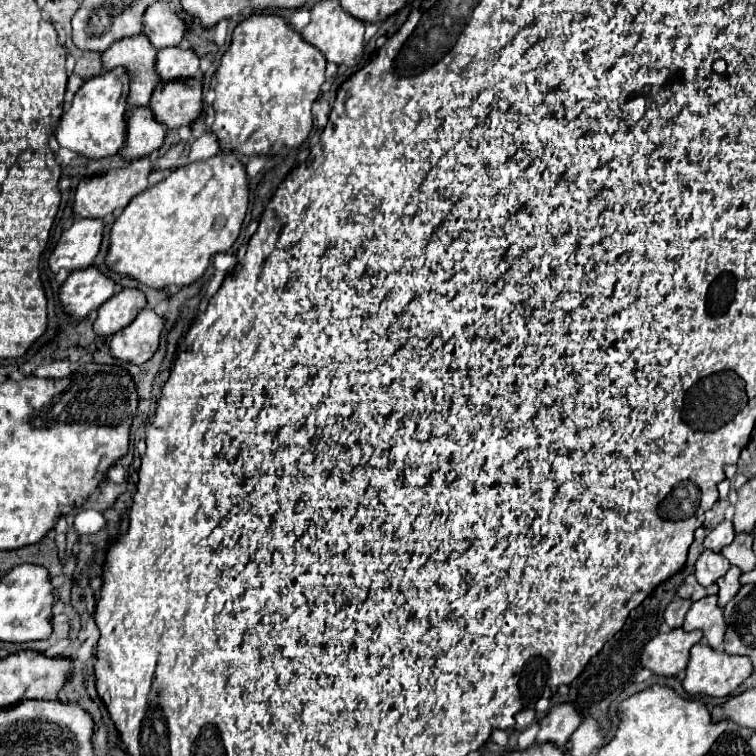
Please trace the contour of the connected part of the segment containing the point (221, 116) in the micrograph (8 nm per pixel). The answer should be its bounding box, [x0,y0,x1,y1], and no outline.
[211,14,327,156]

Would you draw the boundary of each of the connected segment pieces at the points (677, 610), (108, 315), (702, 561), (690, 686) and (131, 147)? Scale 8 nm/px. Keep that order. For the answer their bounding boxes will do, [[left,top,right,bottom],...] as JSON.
[[663,598,693,628],[95,288,147,336],[695,550,729,586],[683,642,753,698],[121,106,165,160]]

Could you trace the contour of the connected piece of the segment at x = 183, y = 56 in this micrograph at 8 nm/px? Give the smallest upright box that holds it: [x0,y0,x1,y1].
[157,48,199,82]

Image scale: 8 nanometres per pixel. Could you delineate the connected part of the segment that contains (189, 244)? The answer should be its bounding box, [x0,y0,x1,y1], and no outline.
[107,152,249,288]

